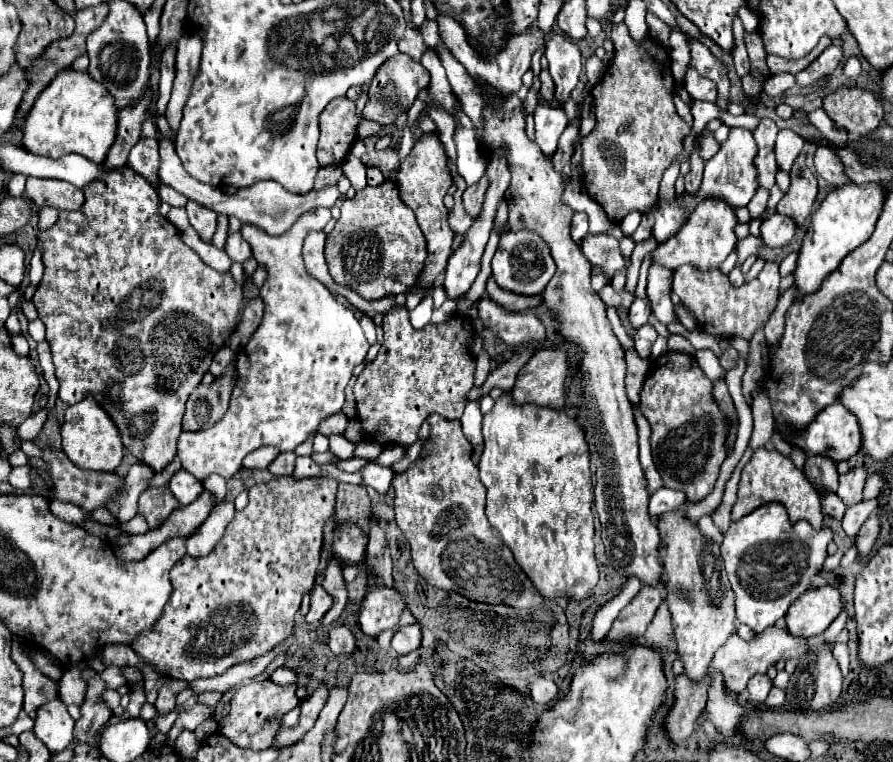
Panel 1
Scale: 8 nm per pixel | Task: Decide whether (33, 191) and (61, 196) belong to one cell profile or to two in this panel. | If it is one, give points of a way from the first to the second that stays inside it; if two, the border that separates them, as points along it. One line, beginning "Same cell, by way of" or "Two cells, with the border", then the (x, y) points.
Same cell, by way of (47, 191)

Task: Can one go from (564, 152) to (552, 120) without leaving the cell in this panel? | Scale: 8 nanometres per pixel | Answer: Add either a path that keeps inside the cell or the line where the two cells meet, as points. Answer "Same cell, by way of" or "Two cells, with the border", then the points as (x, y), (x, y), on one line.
Two cells, with the border (552, 157), (553, 154), (555, 154), (555, 152), (557, 151), (559, 138), (561, 137), (561, 134), (563, 134), (563, 132), (567, 129), (568, 123)

